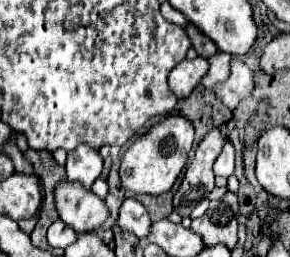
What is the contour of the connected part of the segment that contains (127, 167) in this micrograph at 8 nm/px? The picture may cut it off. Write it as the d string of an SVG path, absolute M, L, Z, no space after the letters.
M168 116L162 122L158 122L154 128L150 128L148 134L140 136L122 156L122 164L120 164L122 188L134 194L150 194L150 196L162 196L168 190L172 190L176 178L186 166L192 140L194 140L194 128L186 118Z

